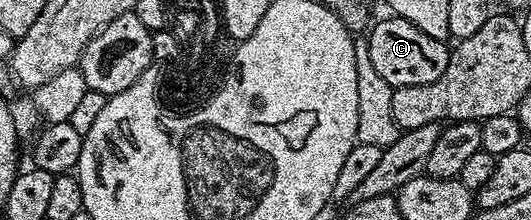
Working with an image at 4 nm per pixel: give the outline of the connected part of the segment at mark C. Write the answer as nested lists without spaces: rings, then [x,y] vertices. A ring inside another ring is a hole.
[[[397,17],[385,18],[378,24],[375,22],[368,31],[372,69],[376,69],[376,73],[380,73],[392,88],[428,85],[428,81],[436,81],[436,77],[448,69],[451,48],[443,40],[420,33],[420,29],[408,21]]]

